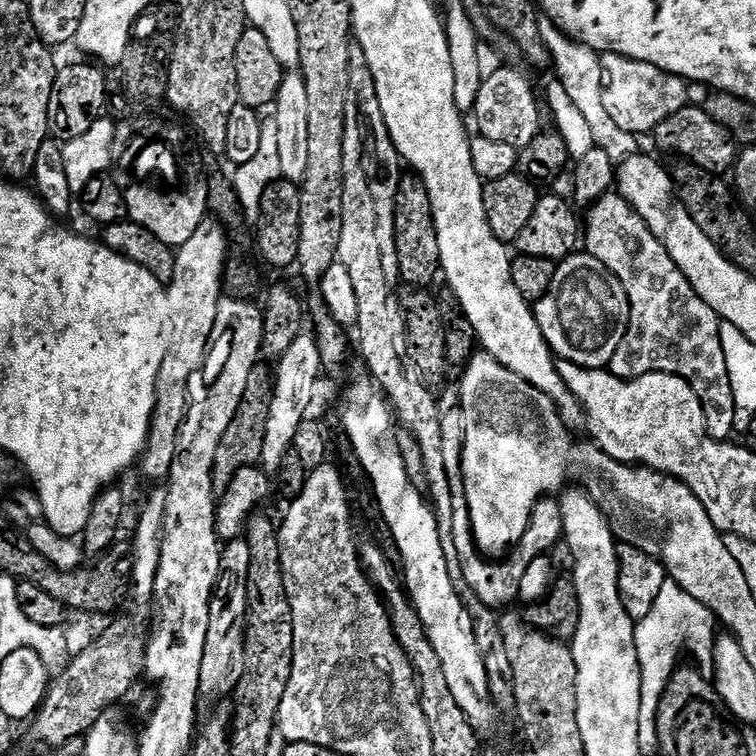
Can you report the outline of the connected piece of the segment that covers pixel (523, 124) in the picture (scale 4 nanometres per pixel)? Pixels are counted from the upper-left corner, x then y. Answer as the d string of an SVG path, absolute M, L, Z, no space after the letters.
M501 66L494 70L494 74L485 76L480 84L476 104L471 110L471 115L476 116L475 131L494 142L503 142L523 149L530 145L530 142L534 142L536 136L542 132L540 106L542 110L541 101L536 101L531 86L514 69Z

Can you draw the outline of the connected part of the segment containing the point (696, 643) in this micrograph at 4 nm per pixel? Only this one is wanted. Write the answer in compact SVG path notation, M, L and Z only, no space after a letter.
M665 579L662 590L658 590L658 598L654 598L654 606L650 606L650 614L642 618L636 625L636 649L638 650L638 666L642 678L642 706L638 710L638 742L652 740L656 735L656 715L660 699L668 689L668 682L673 672L677 671L680 655L689 652L700 666L712 663L712 651L716 645L718 621L705 604L690 598L686 590L682 590L672 579Z

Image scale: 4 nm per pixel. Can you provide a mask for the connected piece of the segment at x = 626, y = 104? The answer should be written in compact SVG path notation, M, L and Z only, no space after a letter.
M605 52L600 57L602 66L602 102L610 118L622 130L637 134L655 133L656 127L670 114L678 114L689 103L688 84L680 76L670 74L650 62L638 62L613 52Z

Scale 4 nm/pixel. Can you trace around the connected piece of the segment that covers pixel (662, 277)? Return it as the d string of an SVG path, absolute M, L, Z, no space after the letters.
M619 191L605 193L587 209L586 216L588 224L586 220L582 232L583 243L588 243L586 252L618 278L629 299L629 326L612 359L611 372L623 380L637 380L647 372L665 372L682 378L702 402L709 436L727 441L738 417L726 370L726 354L722 354L720 317L698 298L686 274L666 254L666 246L654 238L650 226L646 226Z

